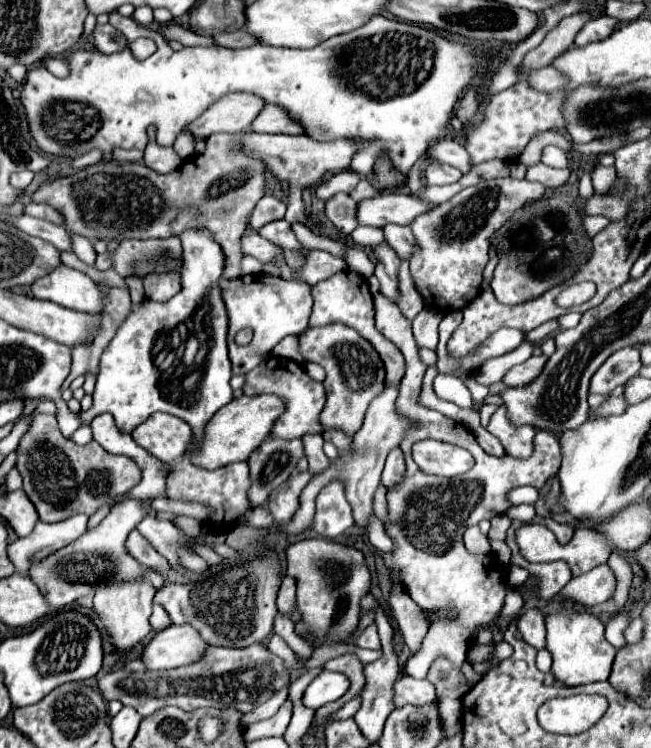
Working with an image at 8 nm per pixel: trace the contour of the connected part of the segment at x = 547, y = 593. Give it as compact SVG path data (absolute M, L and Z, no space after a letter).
M512 521L510 529L508 529L508 537L506 537L506 543L508 547L512 549L512 565L520 565L524 569L530 571L530 575L536 579L536 591L542 599L552 599L554 595L558 595L562 591L562 587L572 579L572 573L568 569L568 563L566 561L554 561L554 563L528 563L516 541L514 541L514 533L516 533L516 527L520 527L522 523L518 521Z

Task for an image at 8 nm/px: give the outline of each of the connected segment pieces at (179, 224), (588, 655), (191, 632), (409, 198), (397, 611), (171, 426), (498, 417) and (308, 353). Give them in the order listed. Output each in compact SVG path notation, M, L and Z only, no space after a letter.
M218 133L206 139L206 151L186 159L174 173L160 175L144 163L100 161L64 179L38 187L30 197L48 203L66 219L66 229L88 239L166 239L188 227L210 229L226 255L224 279L242 275L240 239L248 217L264 191L266 165L242 151L244 133Z
M558 611L546 615L546 649L552 655L552 675L564 685L606 681L616 649L604 639L604 623L582 611Z
M170 625L146 645L142 661L148 669L184 667L198 663L210 647L192 625Z
M380 193L372 199L358 203L360 225L384 227L388 223L410 225L418 215L432 211L434 203L422 201L416 195L404 193Z
M394 585L388 603L392 607L392 615L398 623L398 629L404 637L404 643L412 653L418 653L420 643L428 631L428 621L424 619L422 609L410 599L410 595L406 595L406 589L402 585Z
M154 413L146 423L132 431L134 441L162 463L174 463L184 457L192 443L192 429L178 417Z
M506 407L496 409L496 413L492 415L492 421L490 421L490 425L486 429L500 439L500 443L506 449L506 455L522 457L522 459L532 455L536 429L530 427L530 425L512 427L510 419L506 419Z
M342 323L308 329L300 337L300 353L306 357L306 361L318 363L326 371L324 387L328 401L322 411L324 429L336 427L348 435L354 435L362 427L362 419L370 401L384 389L384 365L378 353L364 337Z

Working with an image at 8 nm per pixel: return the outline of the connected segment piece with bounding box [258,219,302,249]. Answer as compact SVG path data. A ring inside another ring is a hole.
M280 219L280 221L272 221L272 223L266 223L260 231L258 231L262 237L266 237L268 241L272 243L278 243L280 247L284 249L300 249L302 245L296 241L292 229L290 229L290 223Z

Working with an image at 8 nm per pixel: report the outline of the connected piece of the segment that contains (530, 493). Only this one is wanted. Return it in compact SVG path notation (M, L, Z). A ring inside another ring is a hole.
M516 487L508 493L508 501L512 505L520 505L520 503L536 503L538 499L538 489L536 487Z

